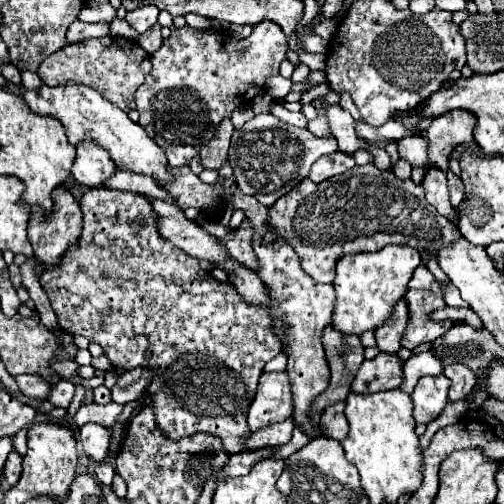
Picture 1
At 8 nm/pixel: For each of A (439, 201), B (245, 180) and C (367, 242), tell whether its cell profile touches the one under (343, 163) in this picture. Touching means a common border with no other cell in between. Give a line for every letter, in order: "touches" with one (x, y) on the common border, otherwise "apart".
A: apart
B: touches (317, 159)
C: touches (329, 178)

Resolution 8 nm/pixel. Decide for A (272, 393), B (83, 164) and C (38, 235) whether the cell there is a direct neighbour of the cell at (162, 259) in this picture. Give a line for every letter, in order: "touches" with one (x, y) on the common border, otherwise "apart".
A: touches (252, 402)
B: touches (92, 187)
C: touches (77, 239)

